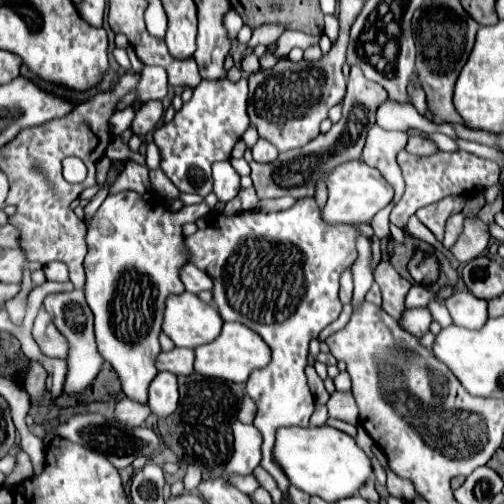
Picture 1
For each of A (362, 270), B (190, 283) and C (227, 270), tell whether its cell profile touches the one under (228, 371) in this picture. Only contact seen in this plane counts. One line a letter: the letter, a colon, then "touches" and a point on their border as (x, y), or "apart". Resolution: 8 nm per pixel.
A: apart
B: apart
C: touches (263, 342)

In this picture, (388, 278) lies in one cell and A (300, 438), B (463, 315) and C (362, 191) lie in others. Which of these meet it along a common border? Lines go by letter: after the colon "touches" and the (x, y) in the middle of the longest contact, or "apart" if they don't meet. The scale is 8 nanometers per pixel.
A: apart
B: apart
C: apart

